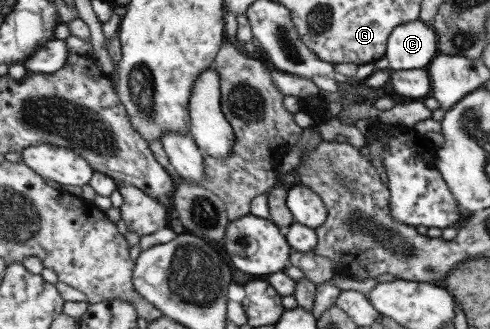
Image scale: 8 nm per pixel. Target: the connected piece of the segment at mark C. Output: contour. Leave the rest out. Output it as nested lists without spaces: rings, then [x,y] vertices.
[[[408,21],[389,34],[384,58],[391,70],[425,69],[437,55],[434,31],[426,22]]]

